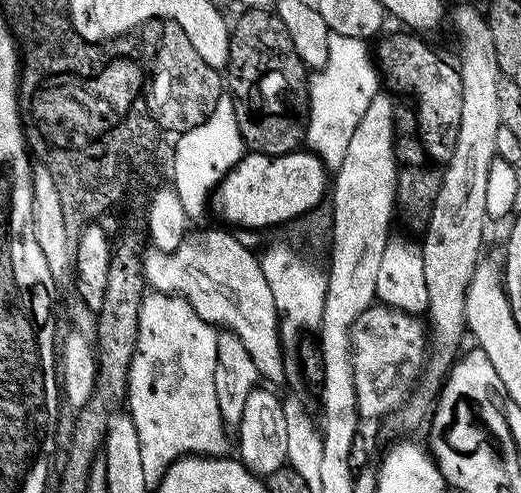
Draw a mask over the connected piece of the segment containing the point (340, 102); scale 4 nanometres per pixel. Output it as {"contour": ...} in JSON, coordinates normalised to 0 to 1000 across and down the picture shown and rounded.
{"contour":[[[633,67],[628,122],[599,152],[593,166],[593,243],[585,260],[585,288],[626,339],[649,341],[666,316],[666,292],[704,227],[704,211],[727,189],[724,142],[708,120],[710,87],[697,77]]]}

